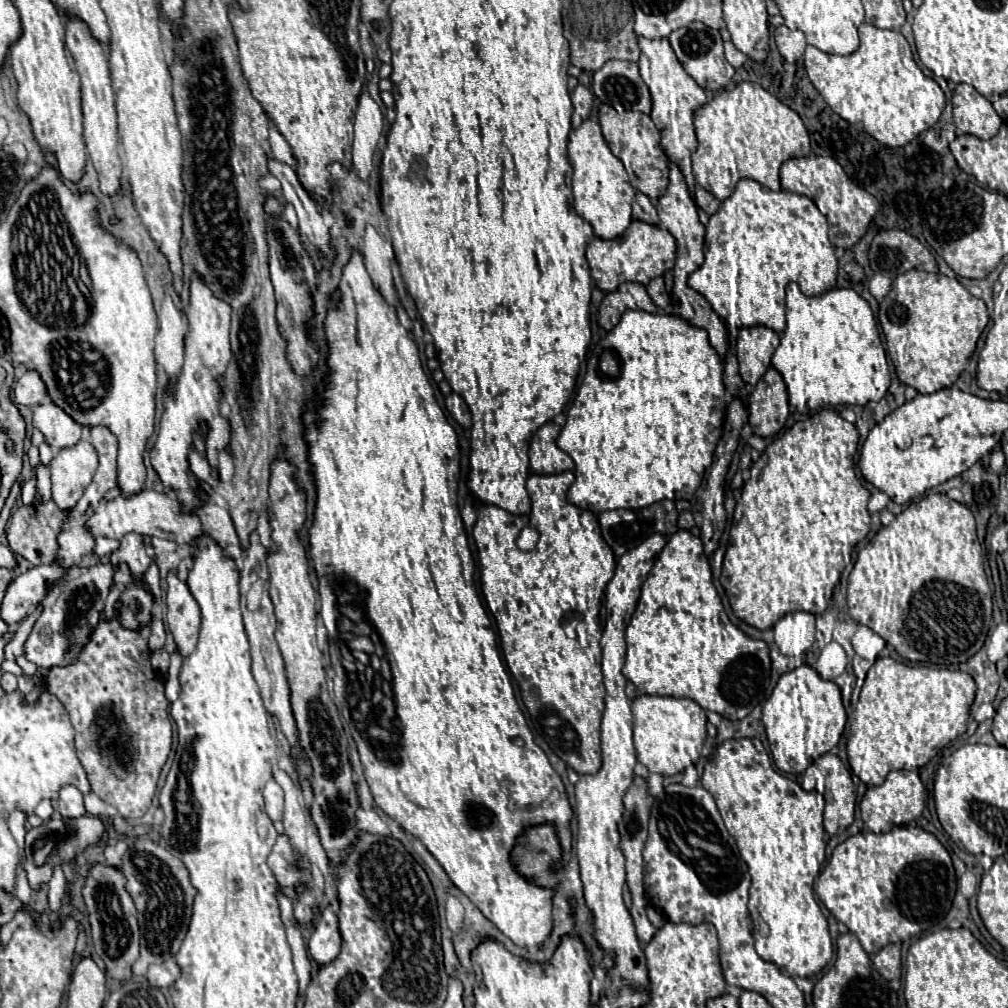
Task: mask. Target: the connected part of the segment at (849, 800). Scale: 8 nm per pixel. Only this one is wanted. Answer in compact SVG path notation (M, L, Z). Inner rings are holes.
M825 753L821 755L821 759L817 759L817 763L813 763L801 779L801 787L805 791L817 791L825 797L824 809L824 829L835 837L837 833L843 833L851 823L853 823L853 815L855 815L855 785L851 781L849 771L845 769L845 765L841 763L841 759L833 753Z

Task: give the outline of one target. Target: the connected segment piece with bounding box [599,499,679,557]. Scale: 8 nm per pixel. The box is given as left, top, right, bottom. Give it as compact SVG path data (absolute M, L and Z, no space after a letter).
M665 499L665 501L659 501L659 503L653 503L651 507L645 507L641 511L629 511L629 509L605 511L605 513L599 515L599 525L601 525L601 535L603 535L605 543L611 547L613 555L621 557L629 549L633 549L639 543L643 543L653 533L673 535L675 531L679 531L677 519L679 519L679 513L675 511L675 503L669 501L669 499Z

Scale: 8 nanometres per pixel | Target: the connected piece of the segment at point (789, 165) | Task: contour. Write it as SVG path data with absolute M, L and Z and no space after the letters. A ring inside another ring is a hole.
M811 153L801 159L785 161L781 165L781 189L811 197L829 221L831 243L841 249L851 249L865 235L871 219L877 213L877 199L865 189L857 187L833 157L819 157Z

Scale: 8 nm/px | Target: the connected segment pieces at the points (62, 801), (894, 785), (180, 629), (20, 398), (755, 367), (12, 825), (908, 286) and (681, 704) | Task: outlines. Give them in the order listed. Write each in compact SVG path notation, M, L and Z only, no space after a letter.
M63 785L59 791L59 811L63 817L81 817L85 815L85 805L83 805L83 795L77 787L73 785Z
M891 771L883 785L869 787L865 797L861 799L861 819L873 833L887 833L897 825L907 825L921 817L925 809L923 801L923 783L917 775L917 771Z
M175 571L167 575L167 623L175 637L177 649L181 655L189 655L197 645L201 611L197 601L193 599L185 581L177 577Z
M27 371L13 387L13 401L17 405L39 405L49 399L47 385L37 371Z
M763 325L741 329L737 337L737 359L741 379L755 385L771 367L771 355L779 345L779 335Z
M13 811L13 813L9 815L7 823L9 823L9 829L11 829L17 845L21 847L21 839L23 839L23 835L25 835L25 815L21 815L21 811Z
M917 269L901 273L893 281L889 295L879 303L879 325L895 373L901 383L913 387L917 393L933 393L957 381L987 321L985 303L973 297L957 279L941 273Z
M641 695L631 703L631 709L637 761L643 763L651 773L675 775L697 763L707 737L707 717L693 699Z

